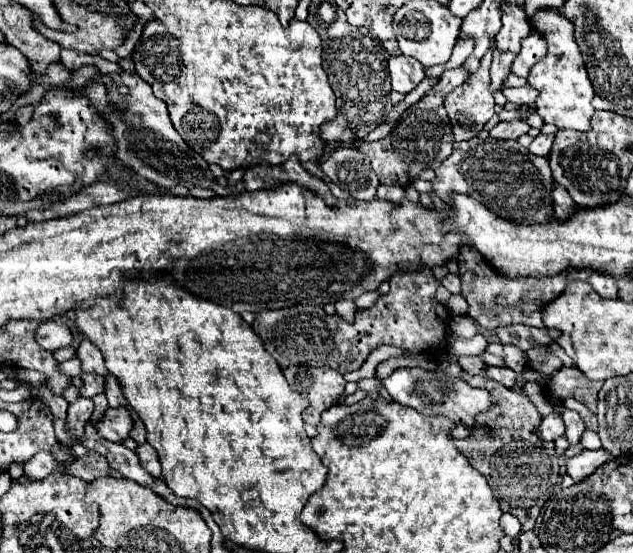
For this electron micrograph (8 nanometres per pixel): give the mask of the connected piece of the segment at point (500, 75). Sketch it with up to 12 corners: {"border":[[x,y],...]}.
{"border":[[492,38],[492,92],[502,88],[514,60],[512,52],[496,50]]}

